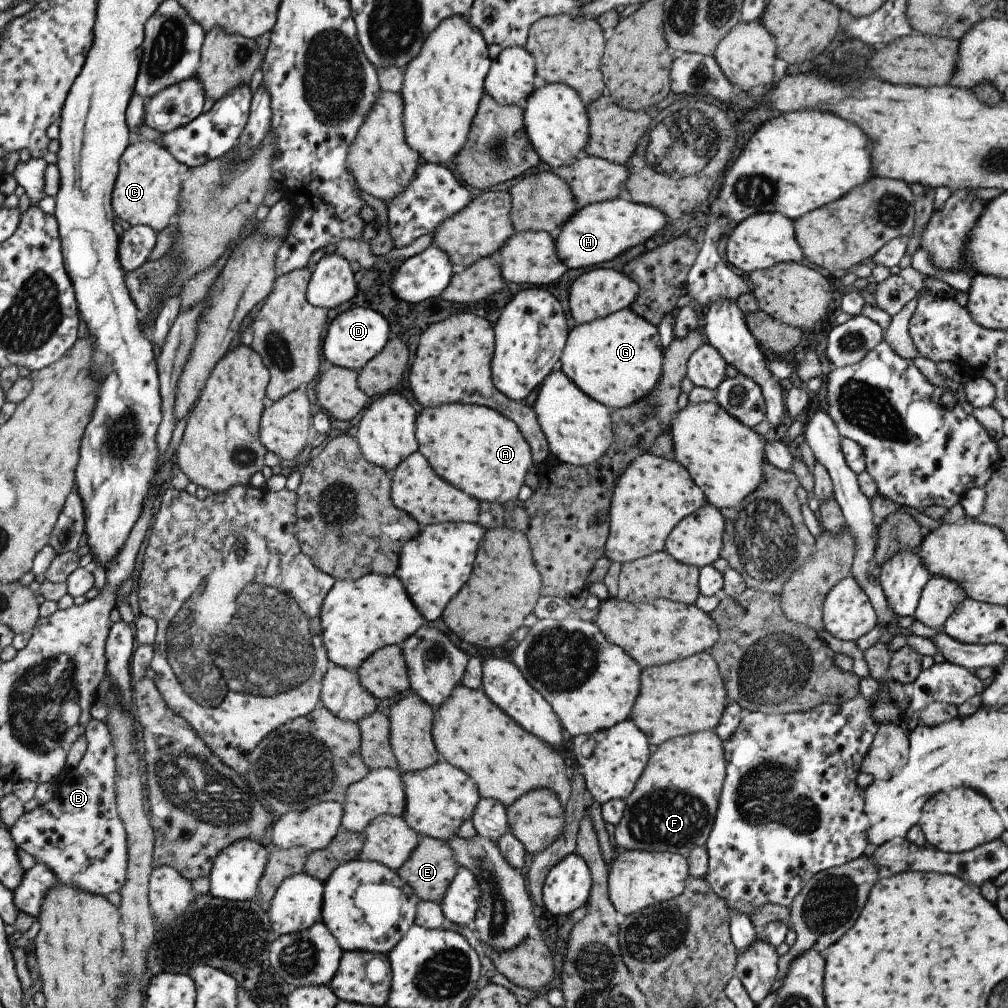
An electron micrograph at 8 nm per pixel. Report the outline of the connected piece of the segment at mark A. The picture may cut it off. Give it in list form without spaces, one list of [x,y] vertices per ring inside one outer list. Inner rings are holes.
[[[445,403],[416,413],[414,437],[433,472],[474,499],[497,504],[517,499],[519,487],[532,462],[532,452],[517,425],[483,405]]]

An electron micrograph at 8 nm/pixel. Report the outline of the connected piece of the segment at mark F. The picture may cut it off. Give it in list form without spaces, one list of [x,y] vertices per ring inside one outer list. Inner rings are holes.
[[[713,730],[697,731],[658,744],[651,749],[633,790],[624,798],[624,809],[614,826],[613,840],[625,850],[672,852],[685,859],[693,848],[704,846],[712,829],[724,774],[722,740]]]

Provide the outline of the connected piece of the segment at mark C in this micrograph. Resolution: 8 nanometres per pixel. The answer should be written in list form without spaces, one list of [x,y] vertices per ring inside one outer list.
[[[154,141],[128,144],[121,153],[110,196],[110,205],[116,220],[125,220],[129,226],[149,226],[155,232],[163,230],[176,213],[180,184],[188,169],[187,165],[177,162],[163,145]]]

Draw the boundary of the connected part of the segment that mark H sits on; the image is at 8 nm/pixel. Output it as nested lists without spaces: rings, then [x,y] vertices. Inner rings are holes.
[[[624,195],[577,208],[553,238],[559,260],[567,268],[583,268],[609,260],[651,238],[665,224],[665,216],[649,205],[635,204]]]

